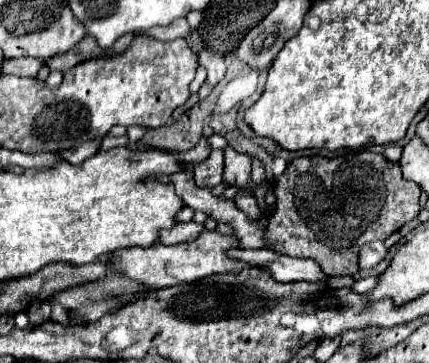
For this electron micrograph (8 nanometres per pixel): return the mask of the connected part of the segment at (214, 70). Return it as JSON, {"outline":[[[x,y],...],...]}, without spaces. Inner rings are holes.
{"outline":[[[201,51],[199,63],[207,69],[207,81],[199,89],[199,99],[205,99],[211,93],[211,89],[223,79],[227,66],[223,55],[217,55],[217,53],[211,53],[211,51]]]}

